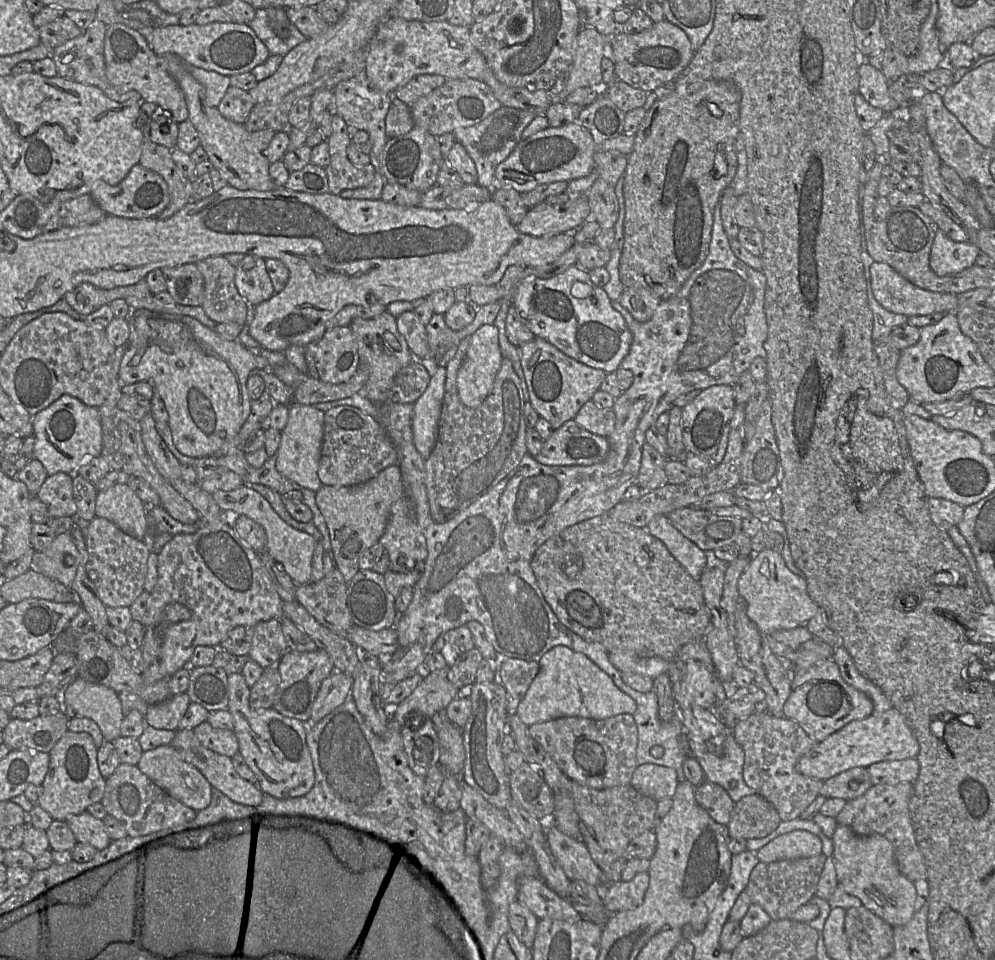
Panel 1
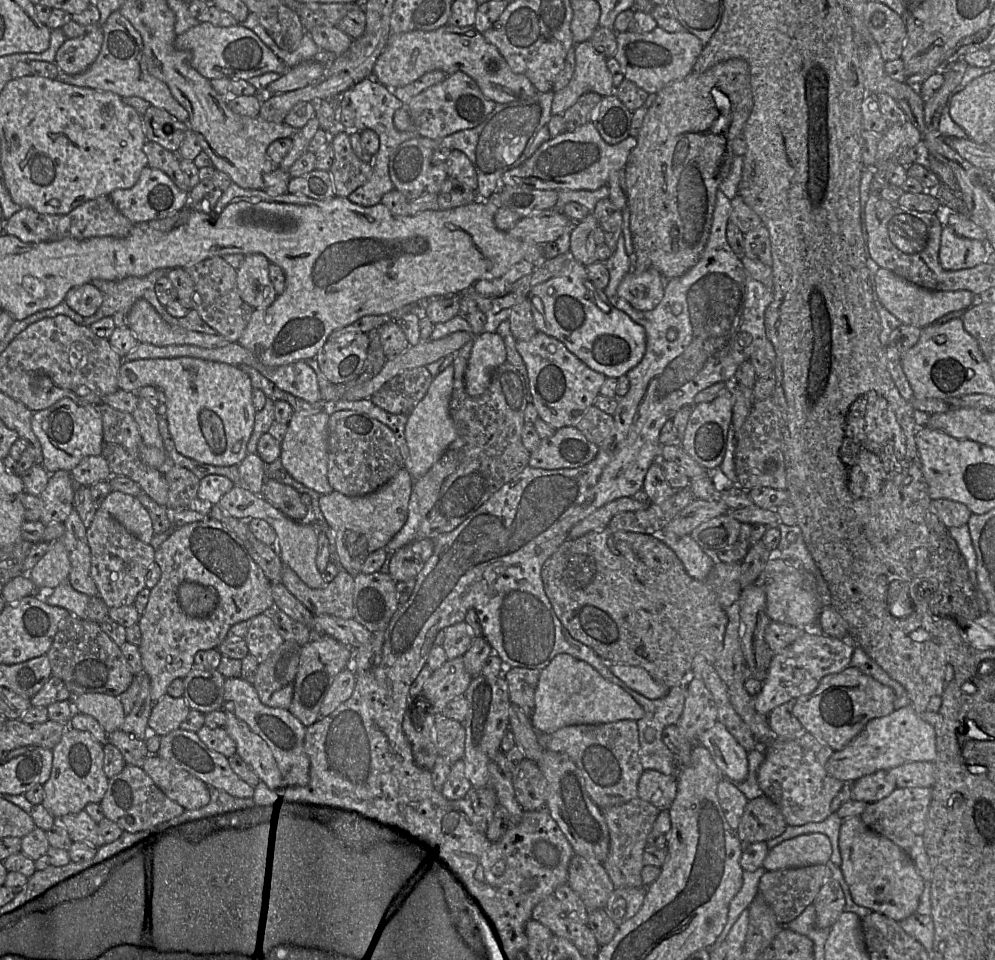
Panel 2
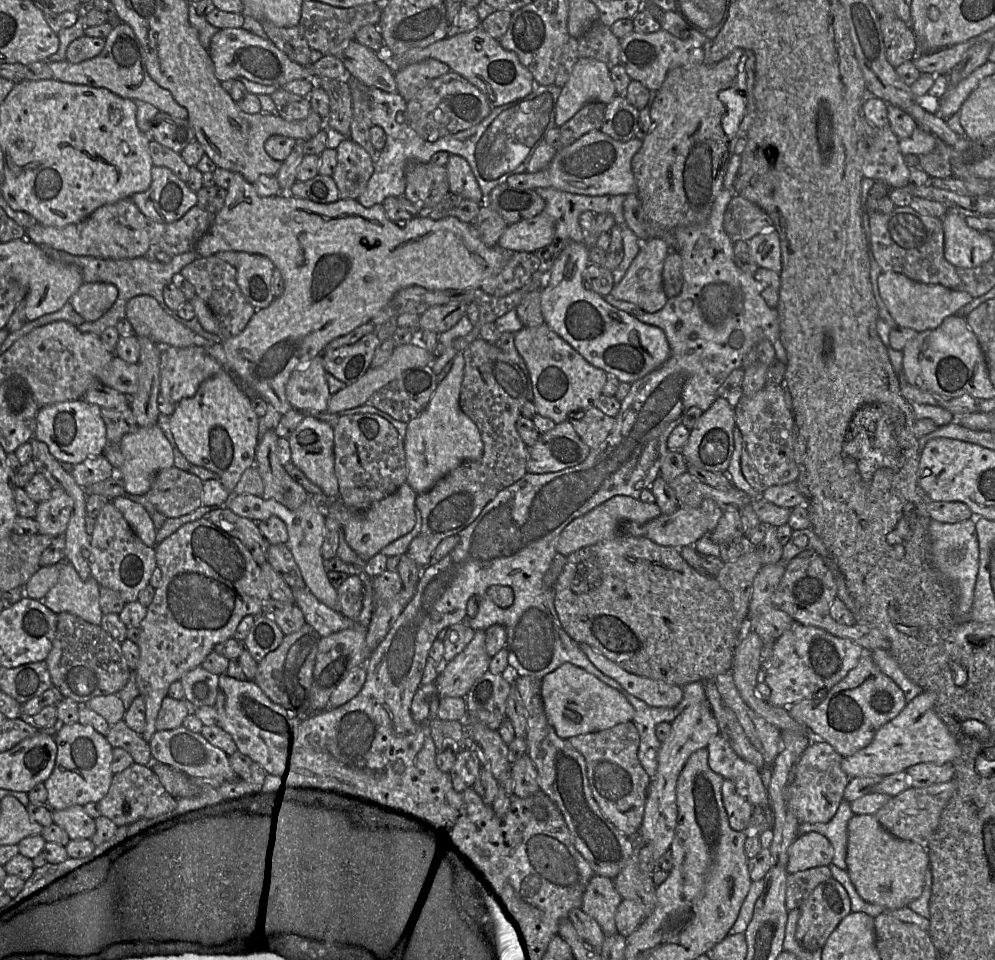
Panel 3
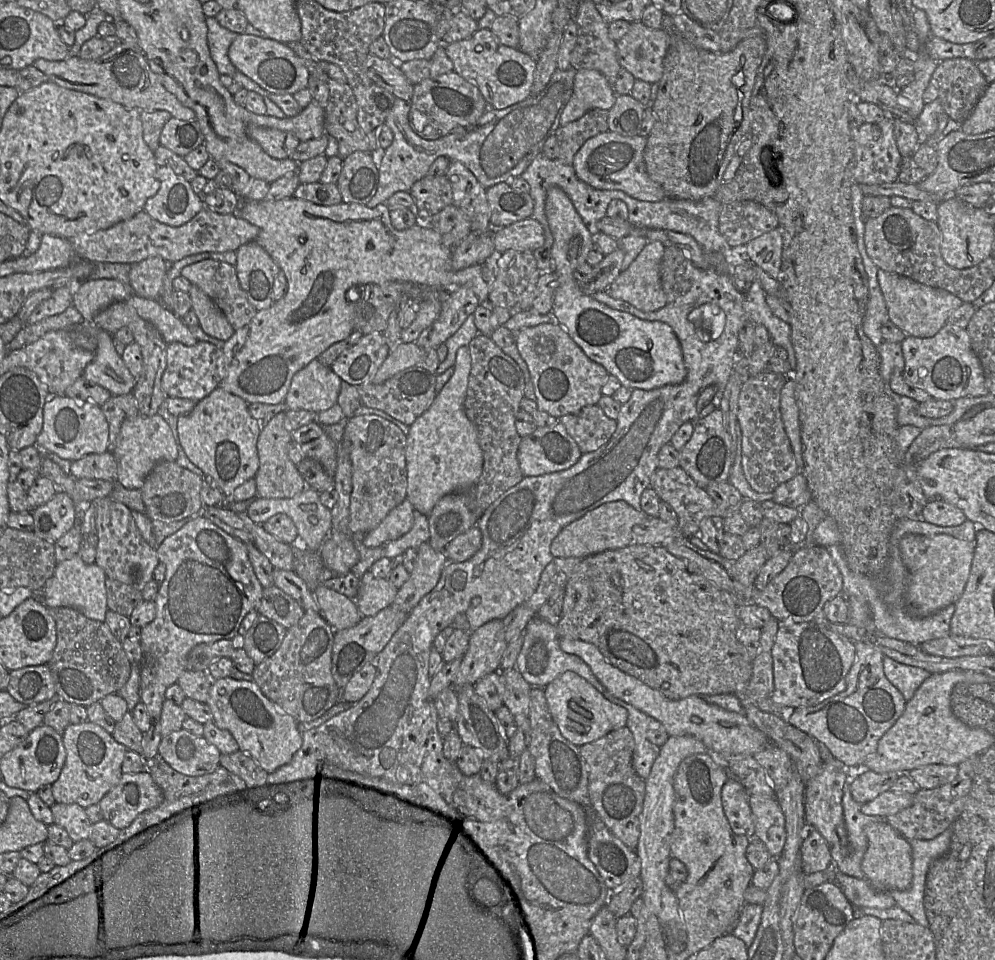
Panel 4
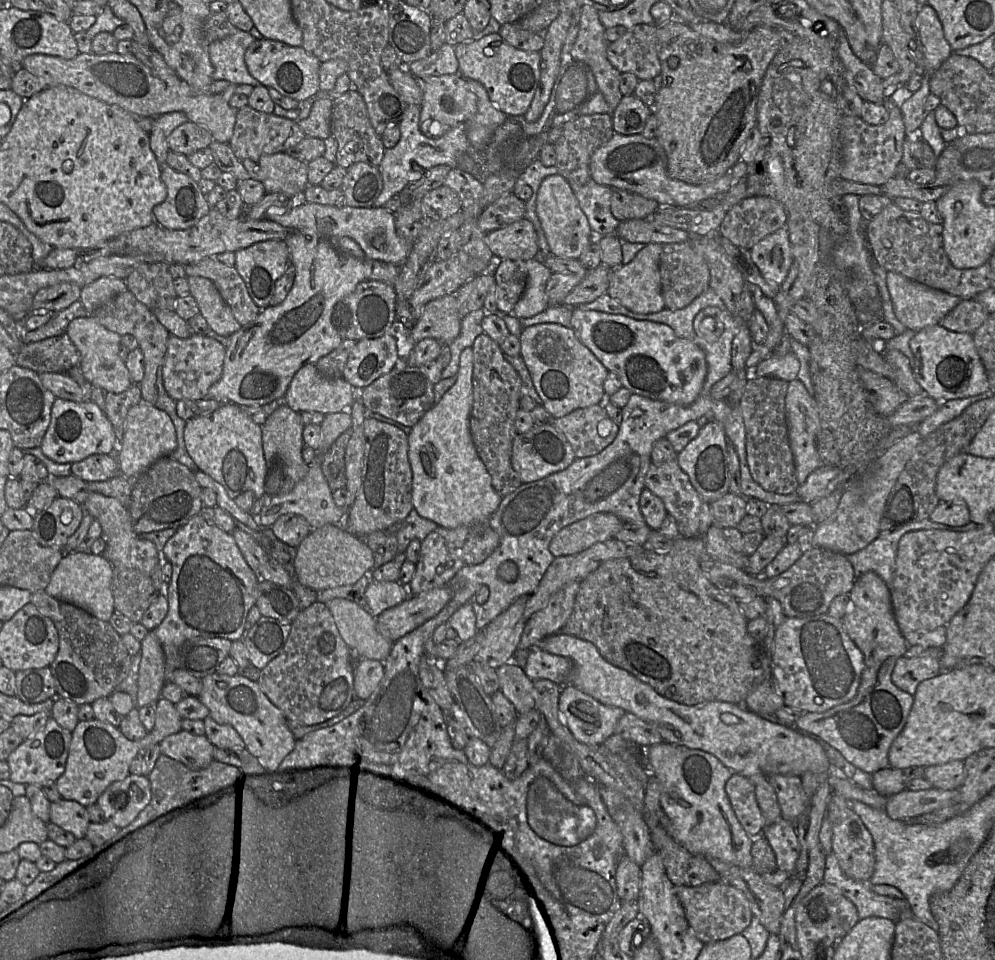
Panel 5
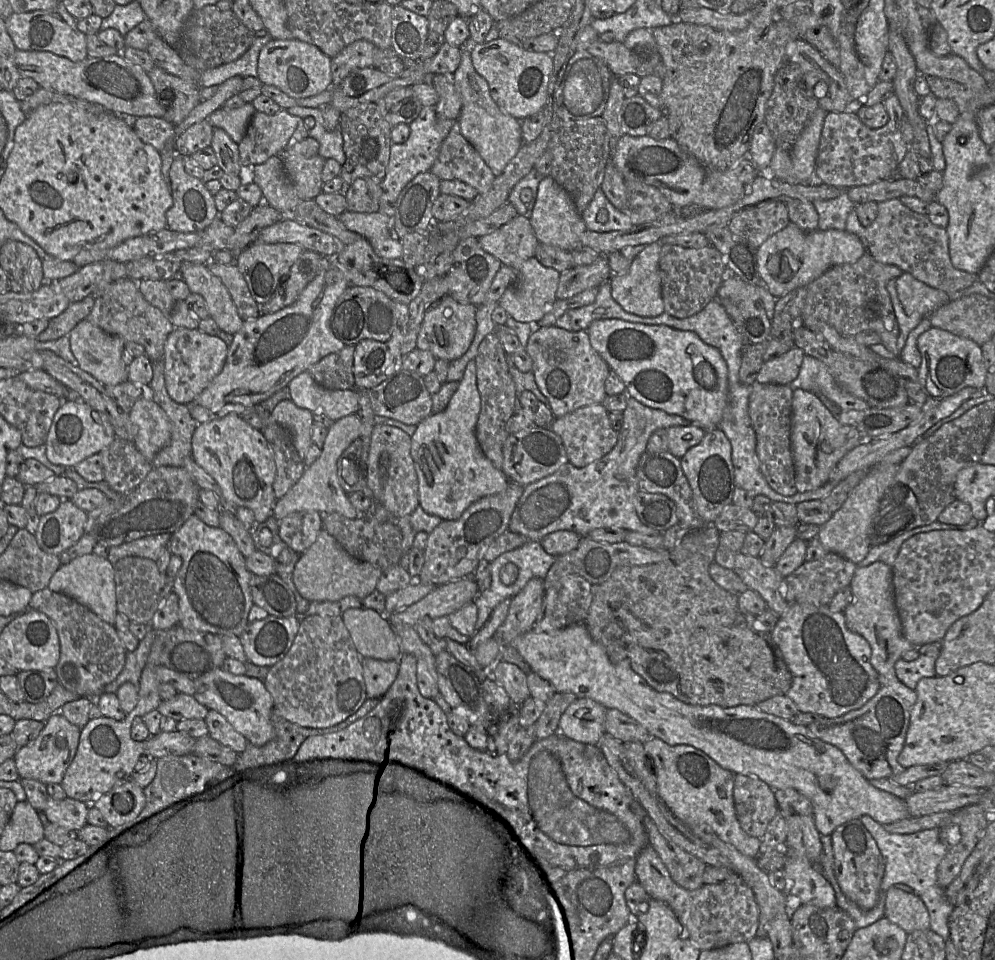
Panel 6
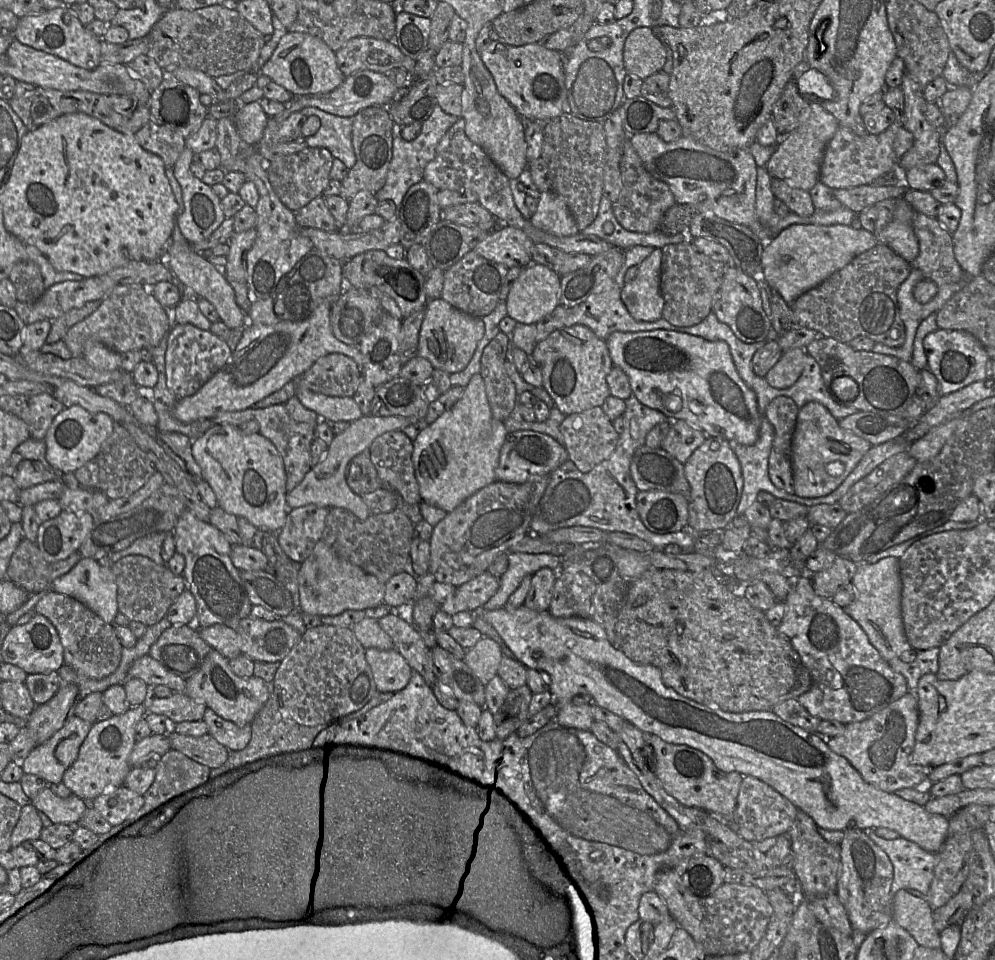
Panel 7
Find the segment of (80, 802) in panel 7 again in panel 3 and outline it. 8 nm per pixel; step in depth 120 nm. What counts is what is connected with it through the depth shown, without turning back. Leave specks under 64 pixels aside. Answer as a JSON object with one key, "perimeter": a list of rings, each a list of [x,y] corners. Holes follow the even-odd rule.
{"perimeter":[[[81,805],[53,810],[52,819],[54,824],[66,831],[71,840],[91,839],[96,832],[95,819],[89,816]]]}

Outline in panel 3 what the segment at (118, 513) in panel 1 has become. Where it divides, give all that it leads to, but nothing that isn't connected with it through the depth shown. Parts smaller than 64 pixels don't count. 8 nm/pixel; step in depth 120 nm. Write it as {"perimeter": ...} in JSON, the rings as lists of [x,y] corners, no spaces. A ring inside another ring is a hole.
{"perimeter":[[[125,496],[114,498],[112,503],[122,513],[131,529],[145,545],[148,547],[157,545],[157,531],[151,517],[142,505],[131,501]]]}

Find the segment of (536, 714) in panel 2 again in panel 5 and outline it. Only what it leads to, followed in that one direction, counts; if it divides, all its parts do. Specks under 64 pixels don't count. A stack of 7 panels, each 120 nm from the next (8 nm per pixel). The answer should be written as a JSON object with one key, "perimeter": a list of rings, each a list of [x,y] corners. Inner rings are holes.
{"perimeter":[[[572,685],[561,688],[558,708],[574,738],[589,746],[599,746],[614,734],[619,719],[626,713],[607,706]]]}

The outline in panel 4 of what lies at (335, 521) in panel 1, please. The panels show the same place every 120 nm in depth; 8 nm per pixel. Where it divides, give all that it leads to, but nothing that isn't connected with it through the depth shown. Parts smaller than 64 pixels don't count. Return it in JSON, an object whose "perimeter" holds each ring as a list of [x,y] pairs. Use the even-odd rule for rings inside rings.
{"perimeter":[[[406,498],[393,508],[376,528],[363,535],[363,544],[373,548],[400,538],[413,526],[413,511],[413,505]]]}

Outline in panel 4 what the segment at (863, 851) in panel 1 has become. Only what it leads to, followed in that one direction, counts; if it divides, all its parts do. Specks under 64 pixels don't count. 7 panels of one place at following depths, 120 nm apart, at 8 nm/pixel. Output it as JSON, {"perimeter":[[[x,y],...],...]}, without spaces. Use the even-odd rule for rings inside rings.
{"perimeter":[[[885,820],[871,822],[864,828],[868,847],[863,856],[861,869],[864,878],[877,890],[892,892],[910,888],[913,879],[912,849],[906,838],[895,831]]]}

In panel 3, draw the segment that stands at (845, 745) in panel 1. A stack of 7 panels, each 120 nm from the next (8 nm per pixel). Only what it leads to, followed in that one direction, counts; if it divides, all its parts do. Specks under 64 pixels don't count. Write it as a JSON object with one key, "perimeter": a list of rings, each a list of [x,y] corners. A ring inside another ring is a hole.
{"perimeter":[[[924,690],[908,702],[895,718],[878,729],[868,746],[842,759],[842,770],[850,778],[884,777],[905,772],[910,766],[919,763],[953,764],[961,756],[962,748],[938,717],[935,711],[936,699],[935,692]]]}

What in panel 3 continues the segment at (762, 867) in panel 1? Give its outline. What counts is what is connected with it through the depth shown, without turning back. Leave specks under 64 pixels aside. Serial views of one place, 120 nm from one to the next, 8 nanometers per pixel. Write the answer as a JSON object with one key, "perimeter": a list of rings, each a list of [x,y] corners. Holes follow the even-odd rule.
{"perimeter":[[[828,866],[814,867],[789,873],[786,885],[786,908],[798,909],[811,892],[822,882],[832,877]]]}

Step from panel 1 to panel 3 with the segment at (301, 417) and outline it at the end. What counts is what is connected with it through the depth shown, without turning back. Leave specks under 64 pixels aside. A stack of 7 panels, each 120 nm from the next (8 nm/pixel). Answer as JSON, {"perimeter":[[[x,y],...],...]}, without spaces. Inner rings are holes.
{"perimeter":[[[305,415],[304,419],[287,440],[291,450],[291,462],[298,467],[309,480],[319,486],[323,494],[330,498],[339,498],[338,480],[334,469],[333,427],[314,416]]]}

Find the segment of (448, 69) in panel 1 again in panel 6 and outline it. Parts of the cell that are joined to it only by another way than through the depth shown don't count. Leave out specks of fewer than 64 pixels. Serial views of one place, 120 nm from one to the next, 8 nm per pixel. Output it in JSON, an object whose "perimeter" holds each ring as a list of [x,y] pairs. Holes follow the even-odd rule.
{"perimeter":[[[498,38],[482,44],[472,44],[471,59],[477,73],[487,81],[492,99],[503,112],[523,120],[545,107],[553,70],[551,53],[527,51],[520,44]]]}

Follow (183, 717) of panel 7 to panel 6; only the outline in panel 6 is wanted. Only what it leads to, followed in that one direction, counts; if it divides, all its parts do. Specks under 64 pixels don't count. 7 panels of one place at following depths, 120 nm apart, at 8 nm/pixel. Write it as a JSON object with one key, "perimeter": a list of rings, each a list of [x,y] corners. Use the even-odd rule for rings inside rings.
{"perimeter":[[[179,692],[173,698],[162,701],[157,710],[170,723],[187,719],[205,719],[209,711],[193,695]]]}

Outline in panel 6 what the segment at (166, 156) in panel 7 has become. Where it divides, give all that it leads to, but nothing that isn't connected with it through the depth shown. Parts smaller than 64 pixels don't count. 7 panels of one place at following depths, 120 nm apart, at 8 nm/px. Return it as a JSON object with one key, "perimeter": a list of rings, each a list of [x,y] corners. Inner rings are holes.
{"perimeter":[[[153,116],[138,117],[132,120],[132,126],[138,137],[145,143],[152,145],[161,152],[165,148],[175,146],[175,125],[163,117]]]}

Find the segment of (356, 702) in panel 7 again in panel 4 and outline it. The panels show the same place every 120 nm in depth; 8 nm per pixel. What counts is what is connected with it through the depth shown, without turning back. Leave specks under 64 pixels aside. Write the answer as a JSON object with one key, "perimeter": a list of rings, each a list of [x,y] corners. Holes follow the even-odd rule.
{"perimeter":[[[305,611],[299,622],[287,629],[280,647],[252,673],[263,694],[297,722],[319,718],[341,700],[341,690],[331,673],[335,631],[320,612]]]}

